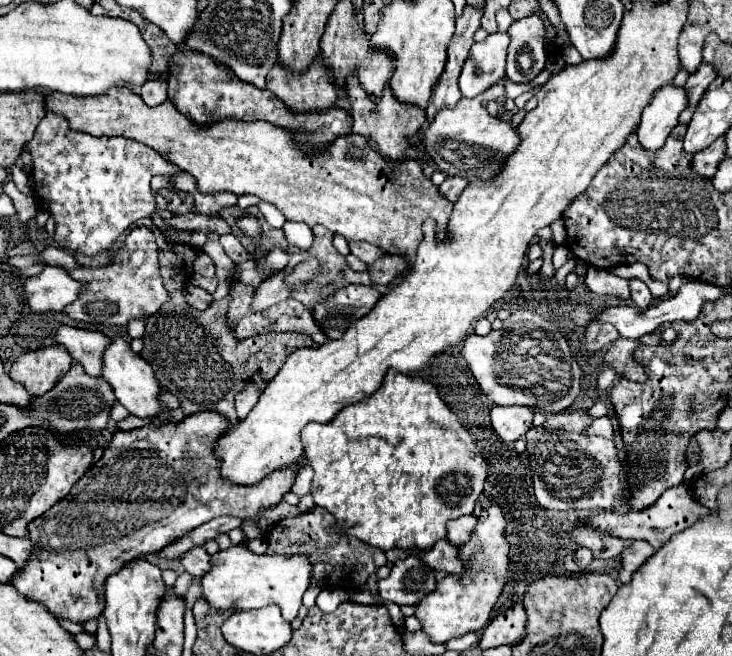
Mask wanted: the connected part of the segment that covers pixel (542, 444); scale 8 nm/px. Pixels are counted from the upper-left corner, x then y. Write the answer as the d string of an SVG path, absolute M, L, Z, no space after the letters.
M573 411L573 413L559 413L549 415L549 429L545 427L531 427L527 431L527 451L529 463L535 483L535 497L541 507L545 509L613 509L625 503L625 483L621 481L621 465L617 463L617 451L611 439L603 437L589 437L585 435L585 427L593 421L587 411Z

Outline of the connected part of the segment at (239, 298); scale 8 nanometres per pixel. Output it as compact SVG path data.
M235 281L235 283L231 284L228 294L230 295L230 304L227 311L227 319L235 321L235 337L237 339L247 339L247 337L261 335L261 333L287 333L289 331L289 333L305 333L319 345L323 345L327 341L327 337L315 325L315 321L311 317L311 311L299 301L287 299L287 301L275 305L275 307L269 307L269 309L257 313L251 307L251 301L253 301L253 295L255 295L255 289L251 285Z

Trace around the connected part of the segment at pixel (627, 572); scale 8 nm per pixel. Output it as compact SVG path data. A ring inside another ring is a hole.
M631 541L621 553L621 569L619 569L621 583L631 581L633 573L639 569L639 565L643 565L651 557L651 553L655 553L655 549L647 541Z

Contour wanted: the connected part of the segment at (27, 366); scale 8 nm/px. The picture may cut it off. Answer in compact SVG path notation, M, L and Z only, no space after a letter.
M51 345L23 353L11 365L9 377L25 385L25 389L33 397L39 397L53 389L61 381L61 377L71 369L71 365L73 359L67 349L63 349L63 345Z

